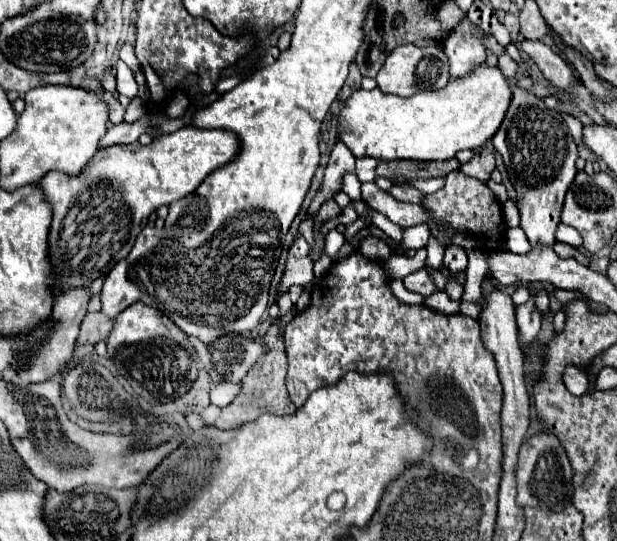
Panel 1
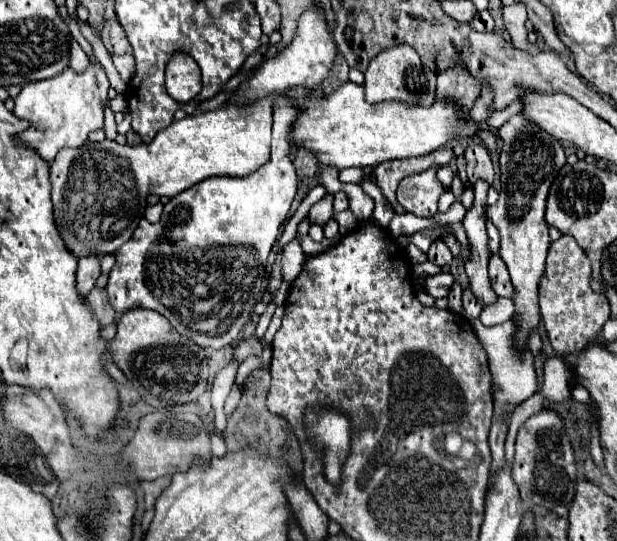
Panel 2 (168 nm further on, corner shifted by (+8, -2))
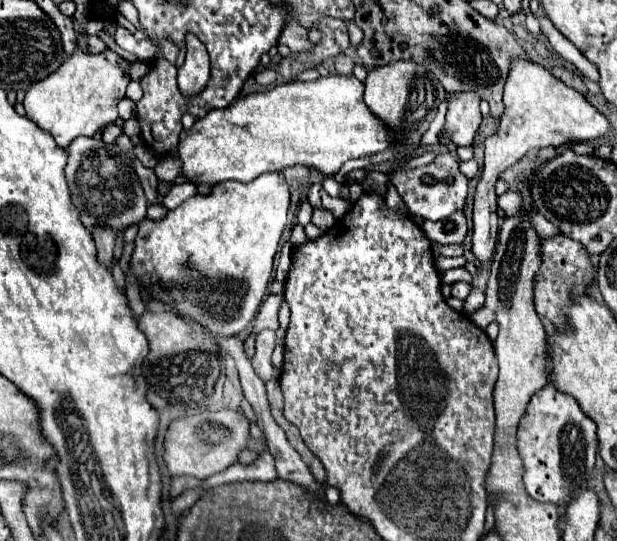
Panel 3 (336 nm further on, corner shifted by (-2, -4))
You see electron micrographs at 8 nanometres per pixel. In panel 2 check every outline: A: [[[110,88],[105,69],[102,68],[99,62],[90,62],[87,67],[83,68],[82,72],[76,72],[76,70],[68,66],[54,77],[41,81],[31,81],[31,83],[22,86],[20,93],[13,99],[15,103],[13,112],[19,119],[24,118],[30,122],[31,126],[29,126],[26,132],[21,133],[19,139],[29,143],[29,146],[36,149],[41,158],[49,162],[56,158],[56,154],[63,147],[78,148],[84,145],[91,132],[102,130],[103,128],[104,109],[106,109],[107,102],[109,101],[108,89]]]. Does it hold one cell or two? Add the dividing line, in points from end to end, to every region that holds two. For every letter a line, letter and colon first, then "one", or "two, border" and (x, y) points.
A: one

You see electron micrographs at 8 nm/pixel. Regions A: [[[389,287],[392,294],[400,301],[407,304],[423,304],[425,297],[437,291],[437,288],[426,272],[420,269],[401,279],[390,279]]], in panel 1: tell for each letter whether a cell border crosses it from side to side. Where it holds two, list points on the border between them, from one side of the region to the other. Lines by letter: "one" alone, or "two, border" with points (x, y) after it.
A: two, border (403, 280), (402, 283), (406, 288), (412, 292), (418, 292), (424, 297)

